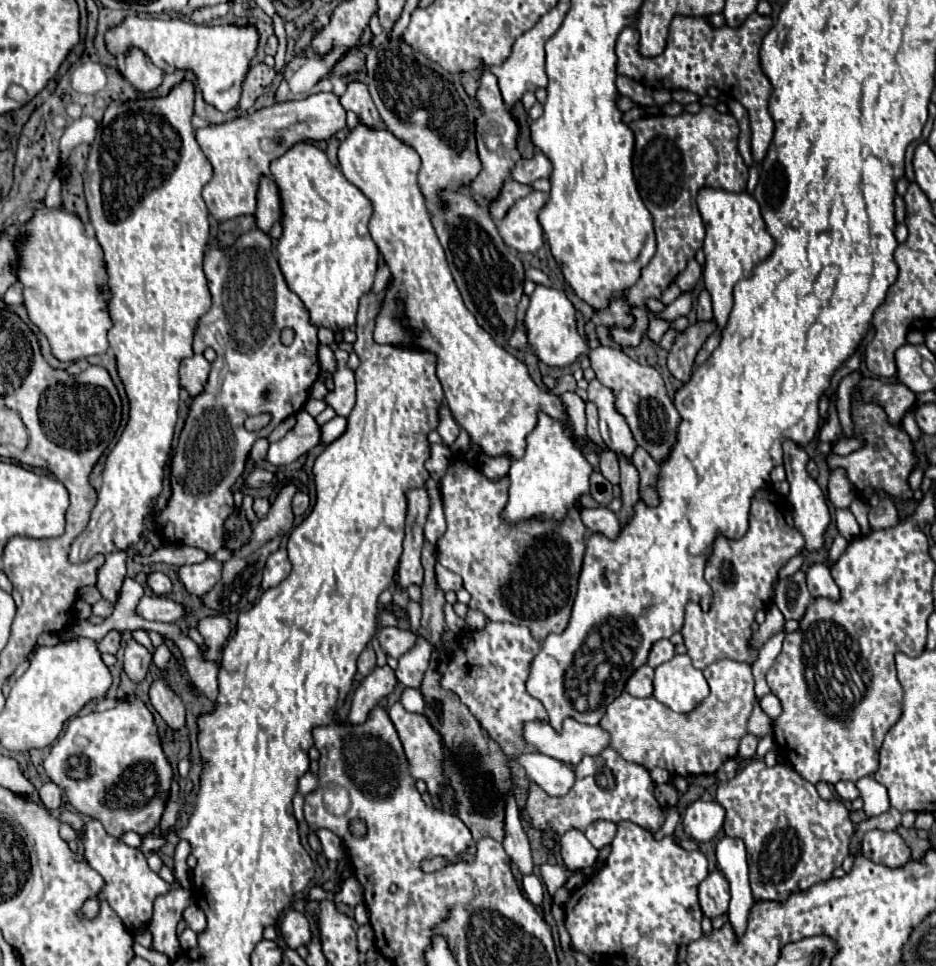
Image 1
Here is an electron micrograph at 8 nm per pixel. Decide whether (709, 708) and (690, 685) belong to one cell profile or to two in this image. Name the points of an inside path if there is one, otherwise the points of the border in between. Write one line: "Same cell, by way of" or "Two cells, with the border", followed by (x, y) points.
Two cells, with the border (653, 696), (676, 713), (689, 713), (693, 711), (710, 694), (710, 686), (704, 677), (703, 670)

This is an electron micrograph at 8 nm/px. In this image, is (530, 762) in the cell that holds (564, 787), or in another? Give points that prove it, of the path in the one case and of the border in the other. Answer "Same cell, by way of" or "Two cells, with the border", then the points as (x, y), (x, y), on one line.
Same cell, by way of (565, 786)

